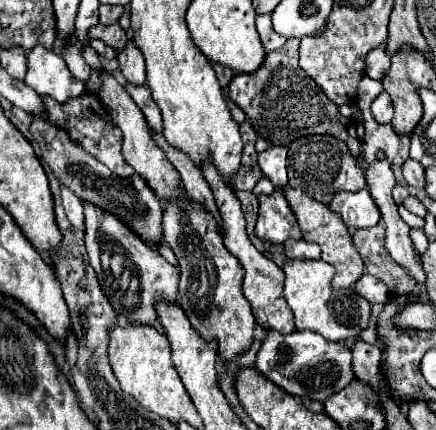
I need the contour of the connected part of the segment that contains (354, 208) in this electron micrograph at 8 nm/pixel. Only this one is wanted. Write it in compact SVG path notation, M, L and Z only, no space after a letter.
M367 188L359 192L339 192L329 206L343 218L345 226L351 230L371 228L379 222L379 210L375 208L375 202L371 200Z

